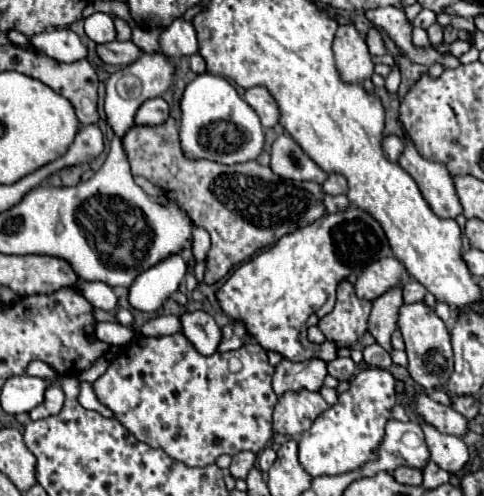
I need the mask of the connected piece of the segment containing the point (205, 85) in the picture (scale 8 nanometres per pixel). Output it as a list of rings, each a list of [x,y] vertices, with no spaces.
[[[201,74],[187,84],[181,100],[181,144],[187,156],[205,158],[219,164],[237,164],[257,160],[263,152],[265,134],[255,110],[237,94],[237,90],[215,74]]]

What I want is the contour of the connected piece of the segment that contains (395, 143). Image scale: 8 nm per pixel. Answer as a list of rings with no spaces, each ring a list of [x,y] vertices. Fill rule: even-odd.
[[[387,136],[383,140],[383,152],[389,162],[397,162],[403,148],[405,148],[405,144],[403,144],[403,138],[399,138],[399,136]]]

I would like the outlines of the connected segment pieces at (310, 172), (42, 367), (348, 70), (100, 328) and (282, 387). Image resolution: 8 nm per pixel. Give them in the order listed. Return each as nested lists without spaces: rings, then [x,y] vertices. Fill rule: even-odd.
[[[283,134],[275,140],[271,150],[271,170],[287,180],[311,180],[317,184],[327,180],[327,174],[319,170],[315,162],[311,162],[311,158],[289,134]]]
[[[41,360],[31,362],[31,366],[27,368],[27,374],[37,376],[37,378],[49,378],[49,380],[53,380],[57,376],[57,372],[47,362],[41,362]]]
[[[339,26],[335,40],[335,66],[341,74],[341,80],[347,84],[361,84],[373,76],[373,62],[369,48],[355,26]]]
[[[95,322],[93,332],[87,334],[89,340],[101,340],[105,344],[115,344],[115,346],[125,346],[131,342],[135,332],[127,326],[121,326],[119,322]]]
[[[283,358],[273,374],[273,392],[281,396],[289,390],[319,390],[325,376],[327,366],[317,358],[313,358],[311,362],[287,362]]]

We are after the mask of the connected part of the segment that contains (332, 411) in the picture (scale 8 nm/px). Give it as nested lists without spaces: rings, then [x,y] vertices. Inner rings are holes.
[[[367,368],[359,372],[349,390],[339,394],[339,402],[323,412],[313,426],[303,432],[299,440],[299,464],[311,476],[333,476],[359,468],[363,462],[375,458],[375,450],[383,440],[383,430],[391,418],[389,408],[395,406],[393,376],[381,368]]]

